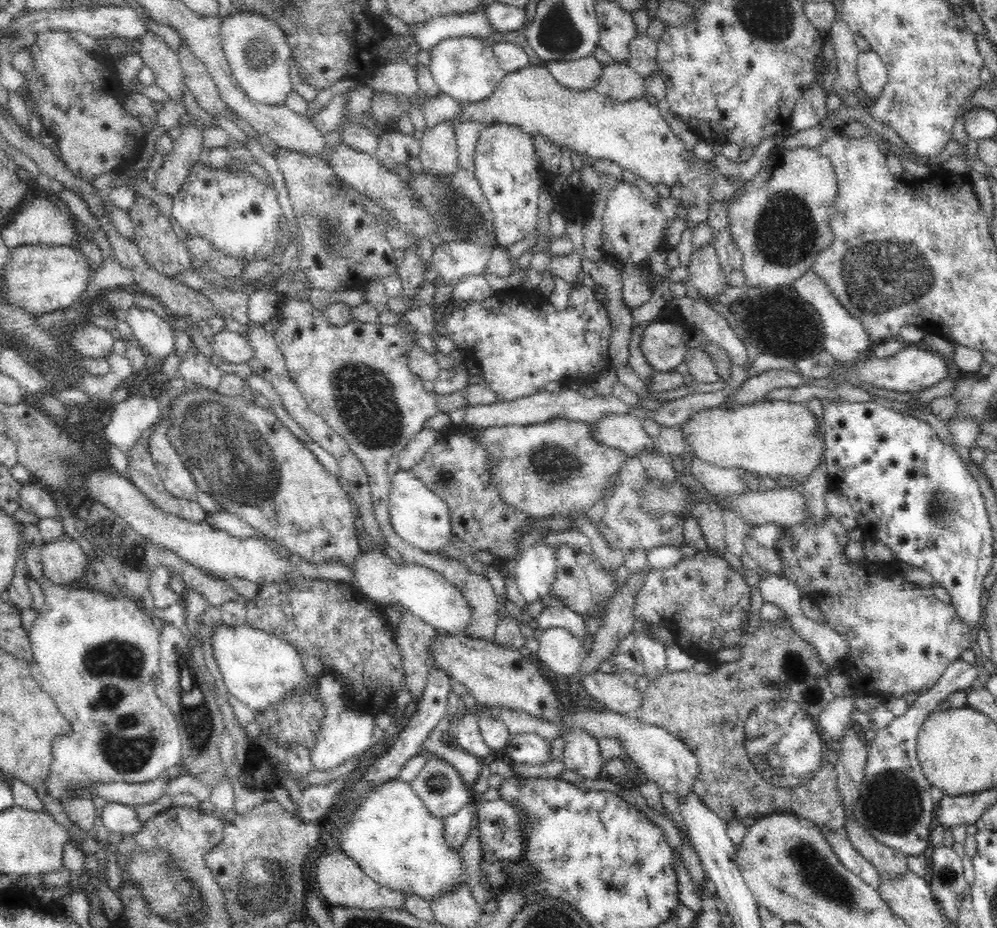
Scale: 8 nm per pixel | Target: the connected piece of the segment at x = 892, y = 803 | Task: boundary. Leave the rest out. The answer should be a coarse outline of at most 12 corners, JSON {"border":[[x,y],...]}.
{"border":[[946,668],[906,714],[877,730],[852,813],[873,840],[928,848],[932,785],[916,740],[928,714],[978,682]]}

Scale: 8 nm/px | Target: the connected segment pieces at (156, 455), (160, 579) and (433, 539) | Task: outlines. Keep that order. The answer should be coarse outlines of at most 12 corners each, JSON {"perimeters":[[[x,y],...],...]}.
{"perimeters":[[[166,417],[148,438],[164,488],[208,512],[224,512],[196,485],[189,465],[168,439]],[[158,566],[144,602],[166,610],[179,600],[171,587],[173,570]],[[410,471],[389,488],[396,535],[424,553],[455,547],[448,505]]]}

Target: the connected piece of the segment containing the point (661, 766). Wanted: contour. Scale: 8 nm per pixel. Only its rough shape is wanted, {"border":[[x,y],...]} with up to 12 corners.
{"border":[[479,705],[511,735],[583,730],[618,738],[627,760],[678,802],[694,792],[696,755],[632,713],[574,707],[560,721]]}

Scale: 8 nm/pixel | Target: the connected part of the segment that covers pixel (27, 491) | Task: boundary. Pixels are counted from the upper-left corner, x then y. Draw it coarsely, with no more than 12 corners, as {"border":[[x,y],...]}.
{"border":[[39,483],[19,490],[22,509],[62,522],[56,502]]}

